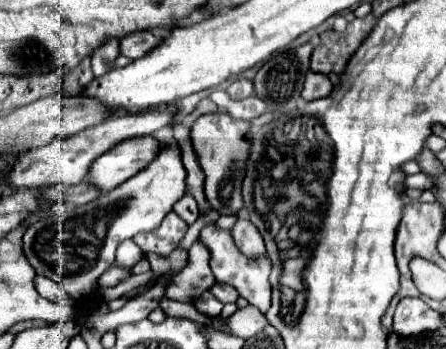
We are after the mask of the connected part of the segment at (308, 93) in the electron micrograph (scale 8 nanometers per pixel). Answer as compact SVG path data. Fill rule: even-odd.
M309 71L309 73L307 73L307 85L305 85L305 89L303 89L303 97L305 97L307 101L313 101L313 99L317 99L317 97L327 97L327 95L331 93L331 89L333 89L333 85L331 85L331 81L327 79L327 75Z

